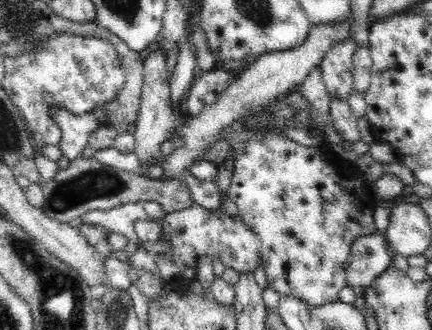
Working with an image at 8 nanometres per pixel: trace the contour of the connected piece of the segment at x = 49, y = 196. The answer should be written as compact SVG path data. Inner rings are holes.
M85 155L71 160L66 169L59 170L49 183L43 185L42 193L41 211L49 218L67 224L73 219L79 219L87 211L93 209L105 211L124 203L156 201L161 204L165 213L169 213L183 209L194 202L191 191L181 179L145 178L133 172L104 166L93 155L91 158Z

